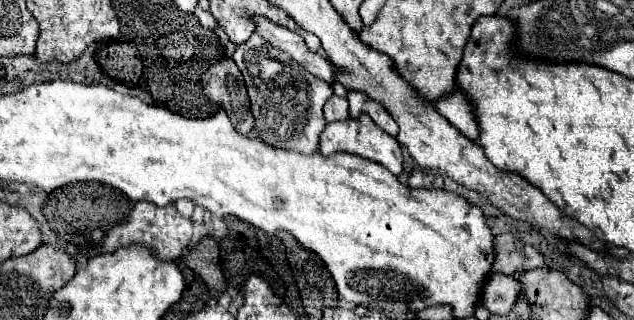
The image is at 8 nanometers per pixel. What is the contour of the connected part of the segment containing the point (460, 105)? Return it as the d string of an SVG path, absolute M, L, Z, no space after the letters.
M453 92L451 96L445 96L441 100L437 100L437 104L433 104L439 114L443 114L461 134L469 136L471 140L477 140L477 122L475 122L475 116L473 116L473 110L471 106L465 102L465 98L461 96L461 92Z

